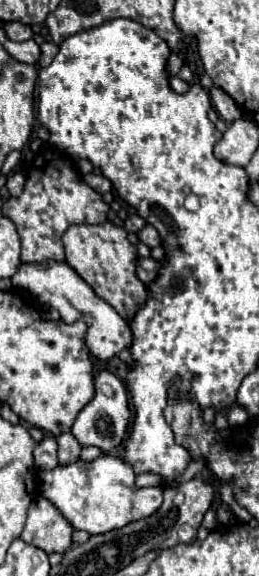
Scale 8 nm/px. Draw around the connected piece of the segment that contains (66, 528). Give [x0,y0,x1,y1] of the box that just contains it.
[20,497,72,553]

